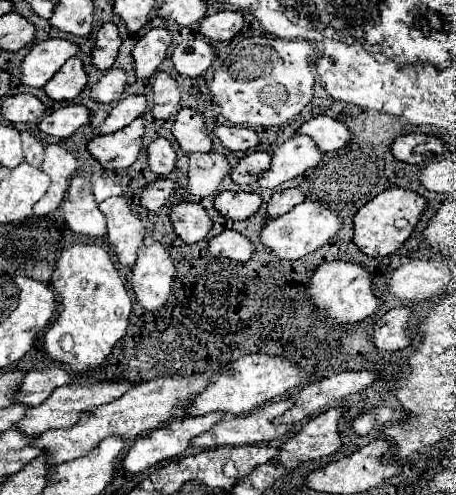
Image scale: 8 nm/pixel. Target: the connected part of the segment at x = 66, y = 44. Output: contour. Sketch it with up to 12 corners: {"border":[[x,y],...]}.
{"border":[[67,39],[33,45],[21,83],[43,87],[81,47]]}

